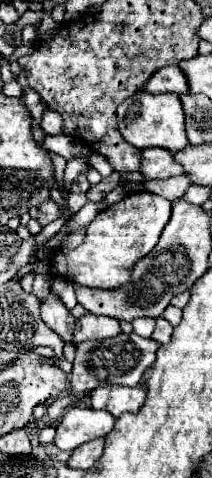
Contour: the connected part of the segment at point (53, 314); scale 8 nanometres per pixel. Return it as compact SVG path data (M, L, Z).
M49 292L41 304L41 318L43 322L55 330L65 342L69 342L69 336L73 334L73 326L75 326L75 318L69 312L69 308L65 308L65 304L61 302L57 292Z

